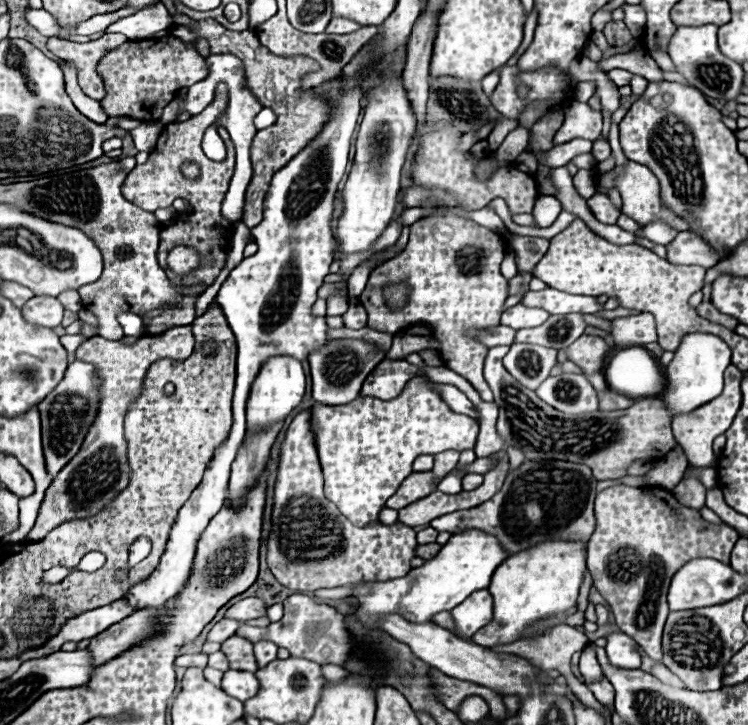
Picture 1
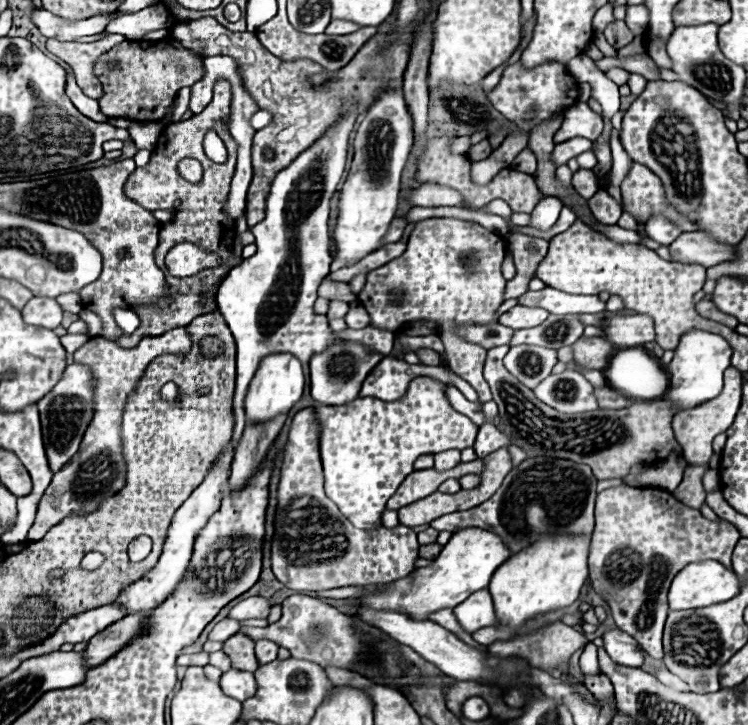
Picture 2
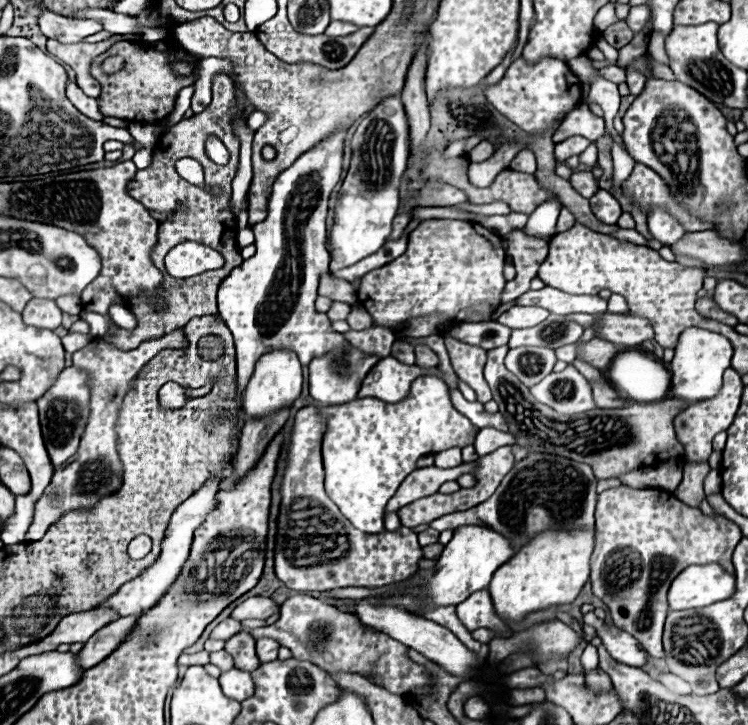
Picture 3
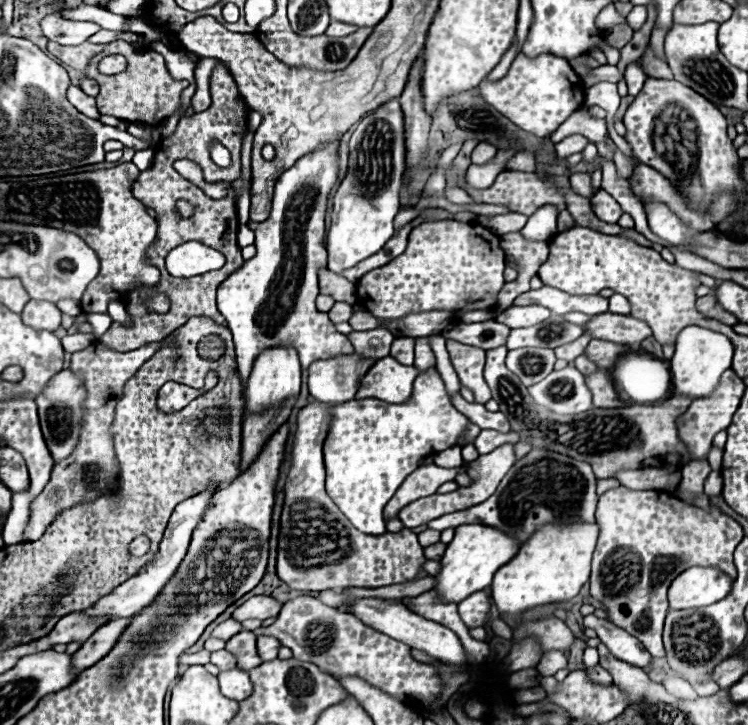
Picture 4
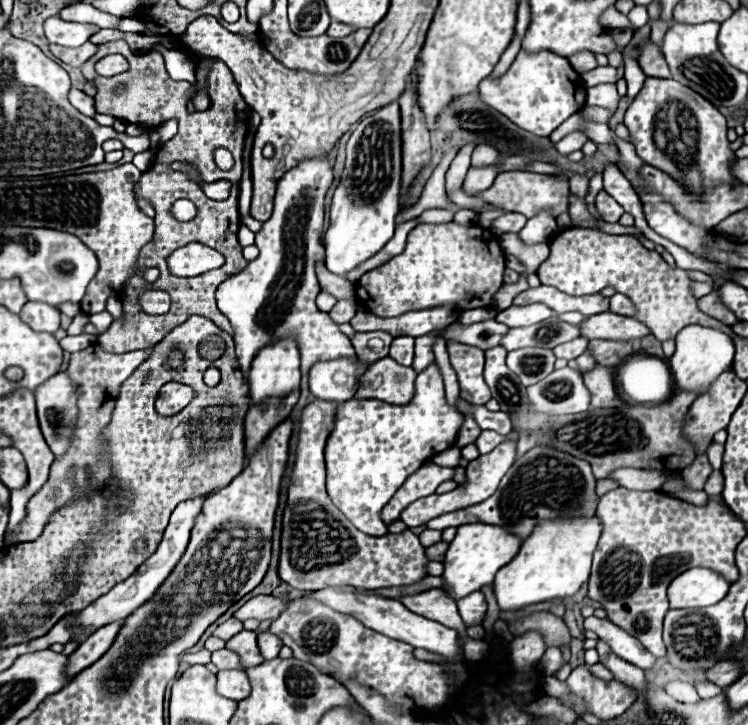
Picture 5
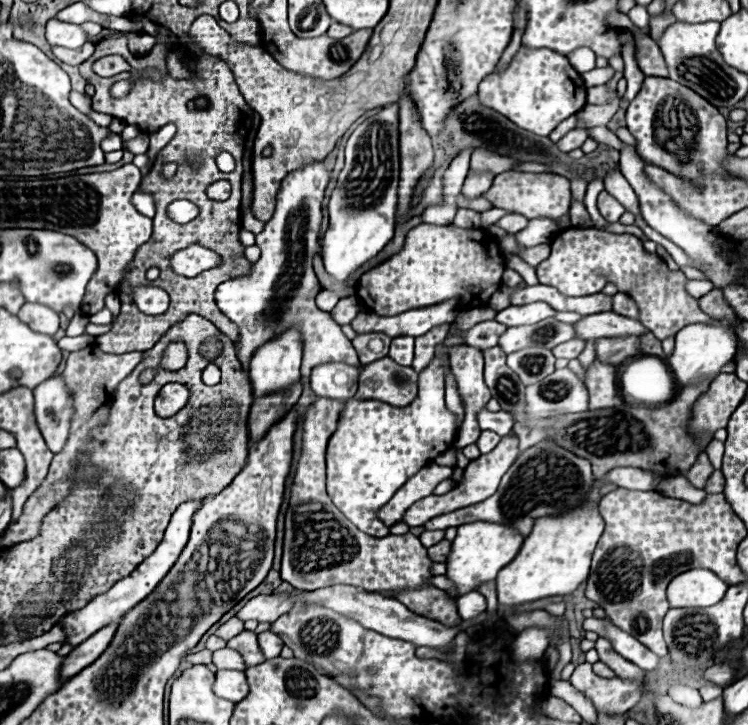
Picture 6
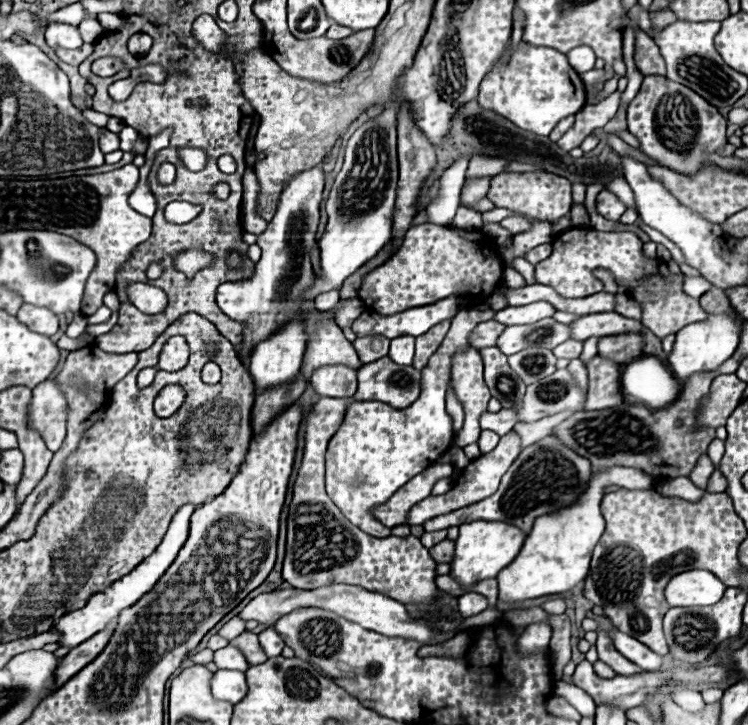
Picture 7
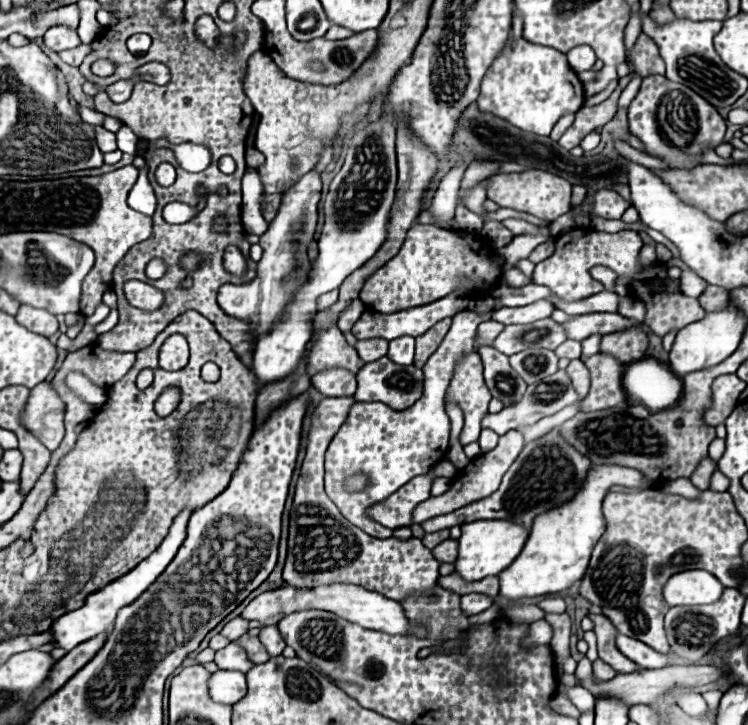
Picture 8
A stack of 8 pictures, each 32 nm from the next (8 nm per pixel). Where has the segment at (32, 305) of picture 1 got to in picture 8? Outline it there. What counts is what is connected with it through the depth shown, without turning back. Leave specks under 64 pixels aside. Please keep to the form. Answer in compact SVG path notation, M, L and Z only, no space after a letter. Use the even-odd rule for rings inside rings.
M22 304L18 314L16 314L16 320L26 326L28 330L32 332L38 332L42 336L52 336L58 332L58 320L54 314L50 314L48 310L42 310L42 308L32 308L32 306L26 306Z

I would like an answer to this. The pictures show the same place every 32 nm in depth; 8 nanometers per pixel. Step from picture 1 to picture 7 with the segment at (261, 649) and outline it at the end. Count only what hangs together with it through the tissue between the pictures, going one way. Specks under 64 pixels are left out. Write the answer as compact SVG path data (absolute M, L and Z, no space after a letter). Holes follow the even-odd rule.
M266 628L264 632L258 634L258 638L260 638L260 646L264 648L268 658L280 656L280 652L284 648L284 642L282 642L282 638L278 636L278 632L274 628Z

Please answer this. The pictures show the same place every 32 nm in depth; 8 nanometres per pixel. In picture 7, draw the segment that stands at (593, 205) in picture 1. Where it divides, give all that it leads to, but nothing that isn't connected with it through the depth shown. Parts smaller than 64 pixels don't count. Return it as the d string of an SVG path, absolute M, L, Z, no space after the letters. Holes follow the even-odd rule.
M602 190L596 198L596 208L598 208L598 214L604 216L606 220L612 220L612 222L618 222L618 218L626 212L626 206L608 190Z

